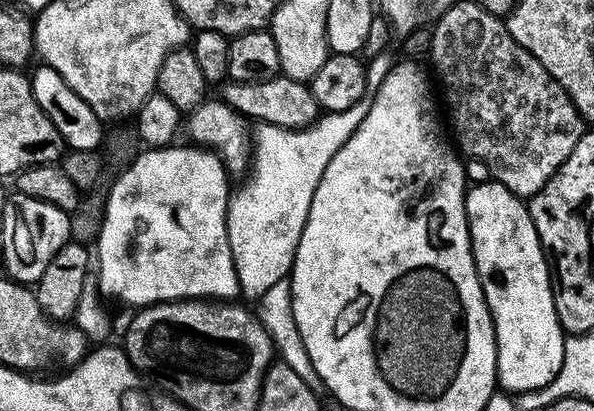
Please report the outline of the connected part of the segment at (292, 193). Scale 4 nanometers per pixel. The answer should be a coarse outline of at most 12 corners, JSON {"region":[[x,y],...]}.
{"region":[[369,102],[256,127],[227,236],[240,297],[289,278],[327,164]]}

